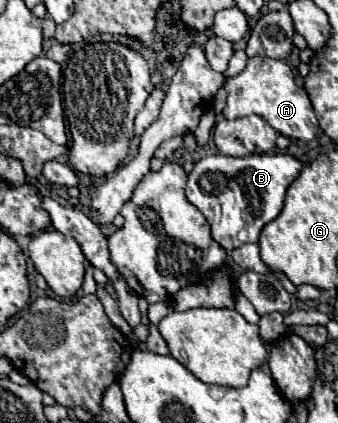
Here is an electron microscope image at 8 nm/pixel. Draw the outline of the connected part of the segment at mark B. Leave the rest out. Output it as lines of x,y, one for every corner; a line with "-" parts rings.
224,154
204,156
194,162
192,172
188,174
186,198
194,204
212,226
212,236
226,252
242,246
238,234
244,230
244,242
258,242
260,230
264,224
274,220
284,202
284,194
292,180
300,174
304,164
292,154
258,154
246,158
232,158

